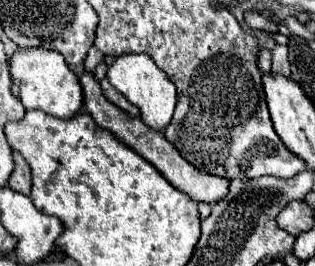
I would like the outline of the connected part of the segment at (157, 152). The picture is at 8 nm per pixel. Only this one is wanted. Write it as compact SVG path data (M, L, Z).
M83 70L79 72L79 82L83 88L83 108L87 114L91 114L91 118L97 122L97 126L113 132L123 144L127 144L129 148L133 148L137 154L141 154L145 160L149 160L163 176L165 180L171 182L171 186L175 186L177 190L185 192L193 202L197 204L209 204L215 206L221 198L225 198L225 194L229 192L229 180L213 176L213 174L205 174L199 172L195 166L191 166L189 162L185 162L185 158L181 158L181 154L177 154L177 150L173 150L173 144L169 144L165 140L165 136L157 130L151 130L149 126L145 126L141 122L141 118L131 118L129 114L125 114L121 108L113 106L103 94L101 94L101 86L99 82L93 78L91 72Z

